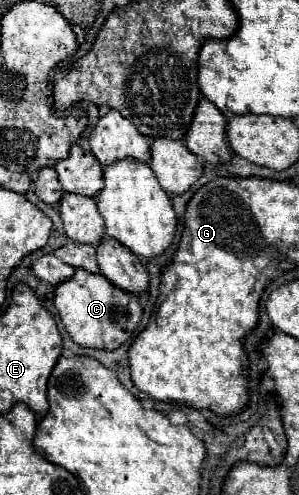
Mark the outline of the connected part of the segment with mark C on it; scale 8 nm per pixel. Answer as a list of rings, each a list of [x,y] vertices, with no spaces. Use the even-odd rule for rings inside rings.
[[[81,268],[75,270],[71,280],[61,282],[61,286],[55,288],[55,308],[75,344],[99,350],[117,350],[125,344],[143,316],[137,296],[129,296],[119,288],[113,288],[105,276],[91,276]]]

